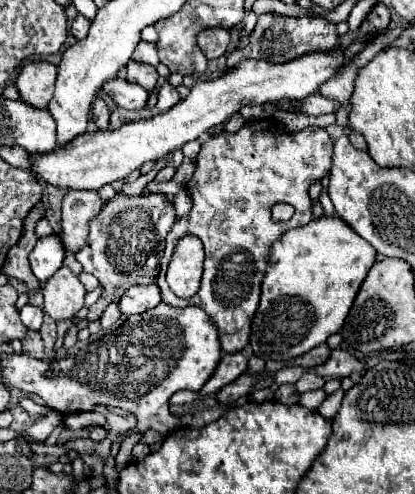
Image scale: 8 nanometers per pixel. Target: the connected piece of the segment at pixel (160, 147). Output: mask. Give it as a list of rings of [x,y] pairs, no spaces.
[[[370,36],[354,38],[348,46],[330,50],[330,52],[312,52],[298,56],[284,64],[272,64],[266,60],[246,58],[238,66],[226,70],[222,76],[206,82],[196,82],[192,92],[180,100],[166,114],[156,114],[148,120],[130,122],[118,130],[98,130],[86,132],[74,138],[70,146],[56,148],[50,154],[34,156],[34,174],[38,180],[60,188],[74,190],[100,190],[104,184],[126,178],[130,172],[138,170],[150,160],[160,160],[170,152],[182,148],[186,142],[200,138],[208,128],[226,122],[240,108],[250,104],[266,104],[284,98],[302,100],[310,94],[316,94],[318,88],[328,82],[336,72],[346,66],[348,60],[358,56],[368,44]]]

